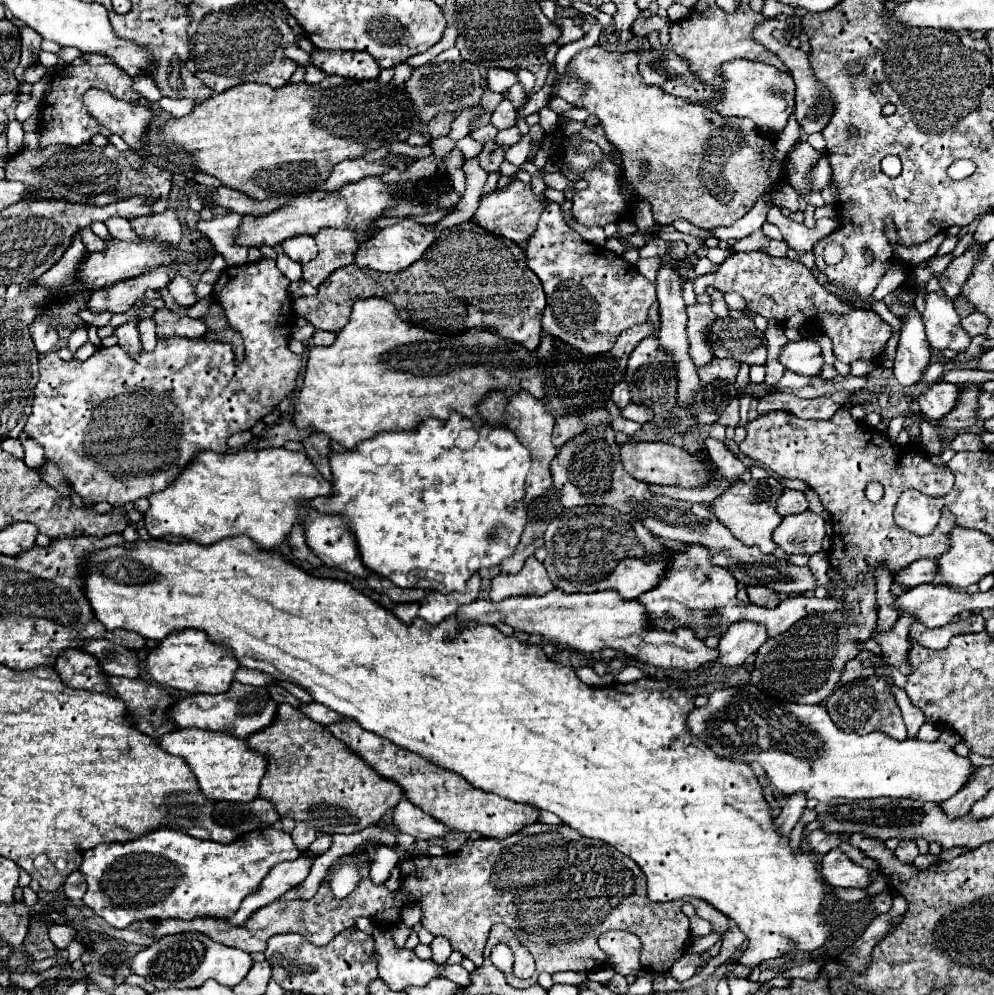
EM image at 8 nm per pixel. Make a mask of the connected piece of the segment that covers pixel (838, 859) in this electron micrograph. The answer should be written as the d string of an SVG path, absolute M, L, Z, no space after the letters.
M832 848L820 864L822 876L836 888L866 888L872 882L872 874L854 864L840 848Z

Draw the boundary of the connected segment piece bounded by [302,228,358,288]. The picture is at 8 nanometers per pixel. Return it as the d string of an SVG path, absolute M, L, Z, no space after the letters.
M330 228L318 232L314 240L318 246L318 256L302 268L304 268L304 280L318 288L322 280L326 280L326 276L330 276L336 268L354 264L354 252L358 248L358 242L354 240L354 232L330 230Z

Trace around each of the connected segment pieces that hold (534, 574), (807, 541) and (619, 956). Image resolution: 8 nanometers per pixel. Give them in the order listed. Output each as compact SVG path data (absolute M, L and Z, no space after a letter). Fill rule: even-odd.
M530 556L518 574L498 574L496 578L492 578L490 598L494 602L500 602L510 596L542 596L550 590L554 590L554 584L550 582L544 564Z
M806 510L802 514L784 516L772 538L784 554L812 556L822 550L824 536L826 532L822 516Z
M608 930L598 938L598 946L606 952L614 972L622 976L640 972L640 940L634 934Z

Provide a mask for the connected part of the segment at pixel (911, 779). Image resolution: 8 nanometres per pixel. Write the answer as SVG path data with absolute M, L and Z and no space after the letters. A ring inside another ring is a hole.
M750 684L748 686L740 686L740 688L724 688L724 690L718 690L714 692L710 698L708 698L708 706L704 708L696 708L690 716L688 716L688 728L694 732L694 736L702 738L714 752L718 752L718 756L726 756L730 760L738 760L738 762L758 762L764 770L766 770L766 776L770 778L772 786L776 790L780 790L784 796L790 796L798 790L806 792L806 798L814 798L814 800L830 800L830 798L850 798L850 800L858 800L858 798L880 798L880 796L886 796L886 798L908 798L908 800L920 800L920 802L934 802L934 804L942 804L944 800L952 798L958 790L962 790L968 780L974 776L974 772L978 770L976 766L970 764L968 758L962 758L954 752L952 746L944 744L944 742L920 742L920 740L912 740L912 738L906 738L904 742L898 742L898 740L892 740L888 734L884 732L870 732L870 734L864 734L864 736L858 736L858 734L848 734L848 732L842 732L840 728L834 726L834 722L830 720L826 708L822 708L820 704L814 704L814 706L802 706L802 704L794 704L794 702L778 702L778 700L772 700L768 698L764 692L760 690L754 690Z

